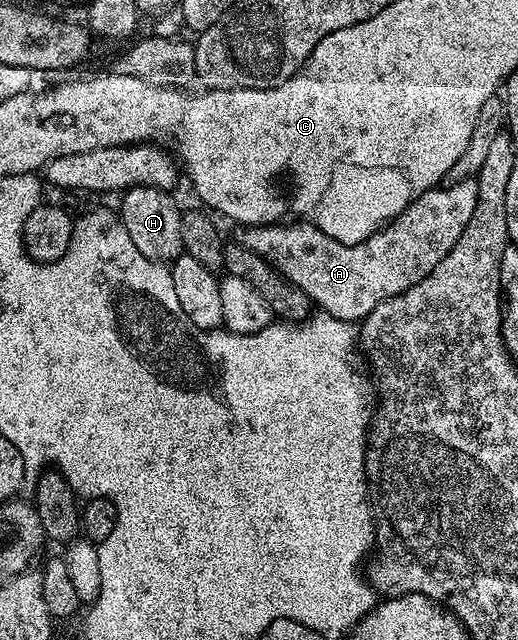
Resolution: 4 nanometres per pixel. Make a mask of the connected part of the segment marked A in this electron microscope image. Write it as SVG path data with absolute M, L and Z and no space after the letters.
M474 179L458 182L455 185L435 187L428 190L415 199L415 201L397 218L383 226L377 233L372 234L366 241L356 243L355 245L345 245L344 243L337 242L335 238L330 238L324 231L318 230L316 226L311 225L308 221L299 219L291 220L291 225L279 223L276 225L256 225L243 228L241 230L242 237L240 237L240 243L248 251L256 251L256 255L263 257L285 281L290 281L296 287L300 287L300 291L304 291L304 295L308 295L311 302L313 302L321 312L332 315L337 321L358 323L361 322L363 317L367 317L377 305L384 303L388 299L392 299L396 295L400 295L404 291L408 291L413 285L420 283L420 279L427 277L436 267L436 263L440 263L440 259L444 259L444 255L448 255L448 251L452 251L452 247L456 247L456 239L460 239L464 227L468 227L468 219L472 219L472 211L476 211L476 180Z

